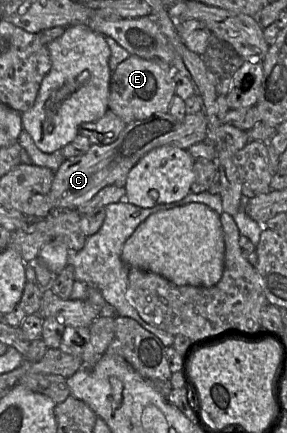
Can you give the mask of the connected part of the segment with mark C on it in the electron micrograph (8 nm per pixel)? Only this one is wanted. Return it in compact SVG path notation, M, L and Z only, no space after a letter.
M202 111L186 114L183 121L164 113L128 123L114 142L91 145L85 154L65 159L54 174L49 203L53 210L77 209L107 186L124 187L130 170L149 151L166 145L187 150L206 138L207 119Z

